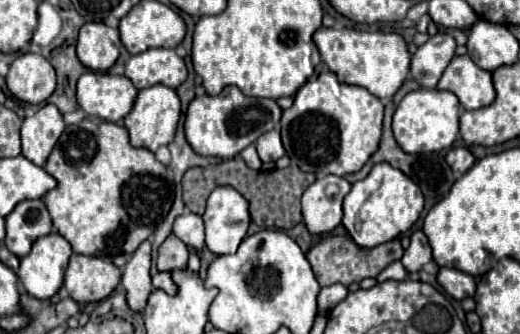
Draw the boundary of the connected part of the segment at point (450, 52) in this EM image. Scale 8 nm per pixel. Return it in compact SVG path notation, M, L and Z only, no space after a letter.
M434 34L428 38L426 44L422 44L416 54L412 56L410 74L414 80L420 82L424 88L434 88L454 58L456 40L450 34Z

